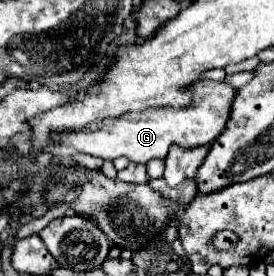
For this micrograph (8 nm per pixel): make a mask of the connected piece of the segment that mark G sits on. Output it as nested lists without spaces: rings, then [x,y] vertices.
[[[202,80],[198,82],[198,86],[194,86],[194,98],[198,98],[198,102],[194,102],[194,106],[188,106],[186,110],[166,108],[124,114],[122,118],[114,118],[110,122],[94,122],[94,126],[88,126],[78,134],[64,134],[64,138],[58,138],[58,144],[74,146],[78,152],[92,154],[102,160],[116,160],[120,156],[126,156],[134,164],[148,164],[152,158],[164,160],[172,144],[182,148],[210,146],[218,138],[218,134],[226,130],[236,92],[238,90],[228,82]]]

